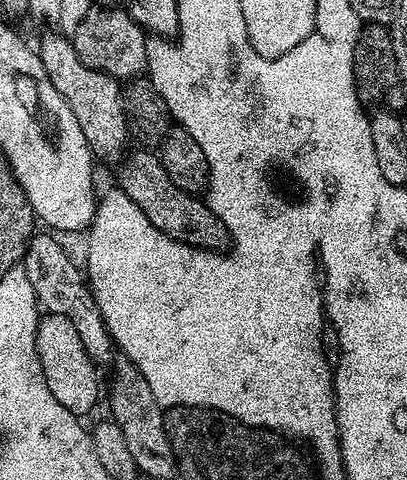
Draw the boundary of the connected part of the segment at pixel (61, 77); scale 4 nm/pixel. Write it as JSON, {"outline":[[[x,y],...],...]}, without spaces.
{"outline":[[[59,32],[45,35],[43,43],[38,43],[37,53],[41,64],[45,64],[49,80],[53,80],[53,88],[65,96],[65,104],[69,104],[73,116],[77,116],[77,124],[81,124],[81,132],[85,132],[85,140],[91,145],[92,155],[96,159],[104,158],[107,162],[118,163],[124,157],[129,143],[120,79],[86,67],[74,51],[72,39]]]}

